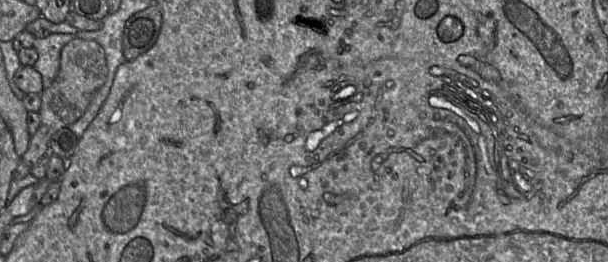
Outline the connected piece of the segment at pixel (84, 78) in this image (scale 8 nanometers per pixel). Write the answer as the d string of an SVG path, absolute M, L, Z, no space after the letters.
M74 37L61 50L59 72L48 88L40 94L41 106L38 111L40 125L31 136L29 146L21 157L28 168L32 168L49 153L53 134L63 127L76 122L85 112L96 92L103 86L108 74L106 55L103 47L94 40Z

